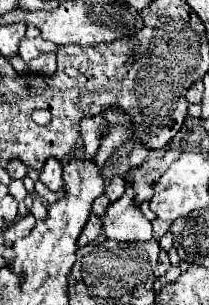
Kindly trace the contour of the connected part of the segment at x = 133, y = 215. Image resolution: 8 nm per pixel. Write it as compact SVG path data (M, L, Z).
M126 185L126 193L108 205L104 213L104 233L114 241L150 241L152 225L138 207L132 205L134 189Z

